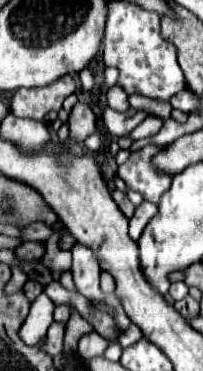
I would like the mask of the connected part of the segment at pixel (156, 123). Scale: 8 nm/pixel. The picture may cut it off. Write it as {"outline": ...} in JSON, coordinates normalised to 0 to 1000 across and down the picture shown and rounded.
{"outline":[[[729,313],[700,334],[680,334],[631,367],[650,372],[650,377],[690,377],[690,372],[719,372],[719,367],[759,367],[759,361],[778,361],[778,350],[798,345],[798,334],[808,334],[808,323],[798,318],[778,318],[778,313]]]}

